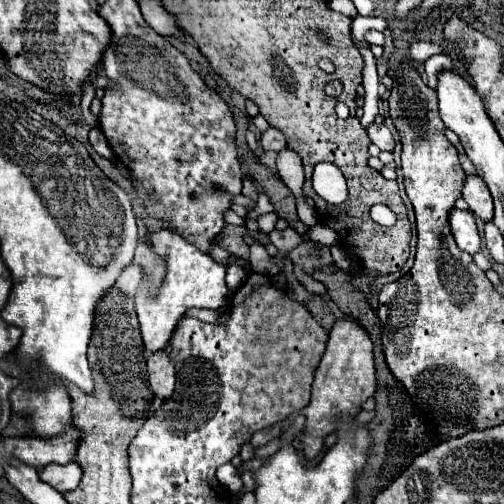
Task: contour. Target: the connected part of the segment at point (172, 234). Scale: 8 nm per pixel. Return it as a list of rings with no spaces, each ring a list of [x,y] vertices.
[[[159,229],[151,233],[151,245],[155,253],[163,255],[167,261],[167,277],[157,293],[155,299],[149,299],[146,294],[146,281],[142,279],[135,297],[135,310],[139,315],[139,325],[141,325],[141,335],[147,351],[159,351],[167,345],[171,339],[171,333],[181,319],[181,315],[191,309],[191,307],[209,307],[209,309],[219,309],[227,305],[229,301],[229,289],[225,285],[225,273],[231,261],[235,261],[241,269],[249,269],[249,261],[241,257],[229,257],[227,263],[219,263],[211,257],[211,253],[199,251],[195,245],[191,245],[183,235],[179,235],[173,229]]]

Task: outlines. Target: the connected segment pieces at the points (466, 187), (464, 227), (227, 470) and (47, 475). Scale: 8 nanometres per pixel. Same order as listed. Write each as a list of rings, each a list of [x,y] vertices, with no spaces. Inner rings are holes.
[[[465,175],[463,181],[463,199],[471,207],[471,211],[483,221],[493,219],[493,201],[485,181],[479,175]]]
[[[453,209],[449,215],[449,223],[451,223],[451,231],[453,231],[453,237],[459,245],[459,249],[469,255],[475,255],[481,249],[481,237],[475,227],[473,213]]]
[[[225,463],[225,465],[221,465],[221,467],[217,469],[217,479],[219,479],[231,493],[239,493],[241,487],[243,487],[243,483],[241,483],[241,479],[239,479],[239,475],[237,475],[237,471],[235,471],[235,467],[233,467],[231,463]]]
[[[67,463],[67,465],[47,465],[41,475],[43,481],[47,481],[49,485],[60,493],[65,493],[65,487],[77,487],[81,477],[83,477],[83,469],[79,463]]]

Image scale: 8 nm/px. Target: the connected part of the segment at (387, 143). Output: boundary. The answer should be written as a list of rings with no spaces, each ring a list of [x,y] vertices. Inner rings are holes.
[[[373,123],[373,125],[367,129],[367,133],[369,133],[371,143],[375,143],[381,151],[393,151],[395,141],[393,141],[391,131],[389,131],[385,125],[377,125],[377,123]]]

